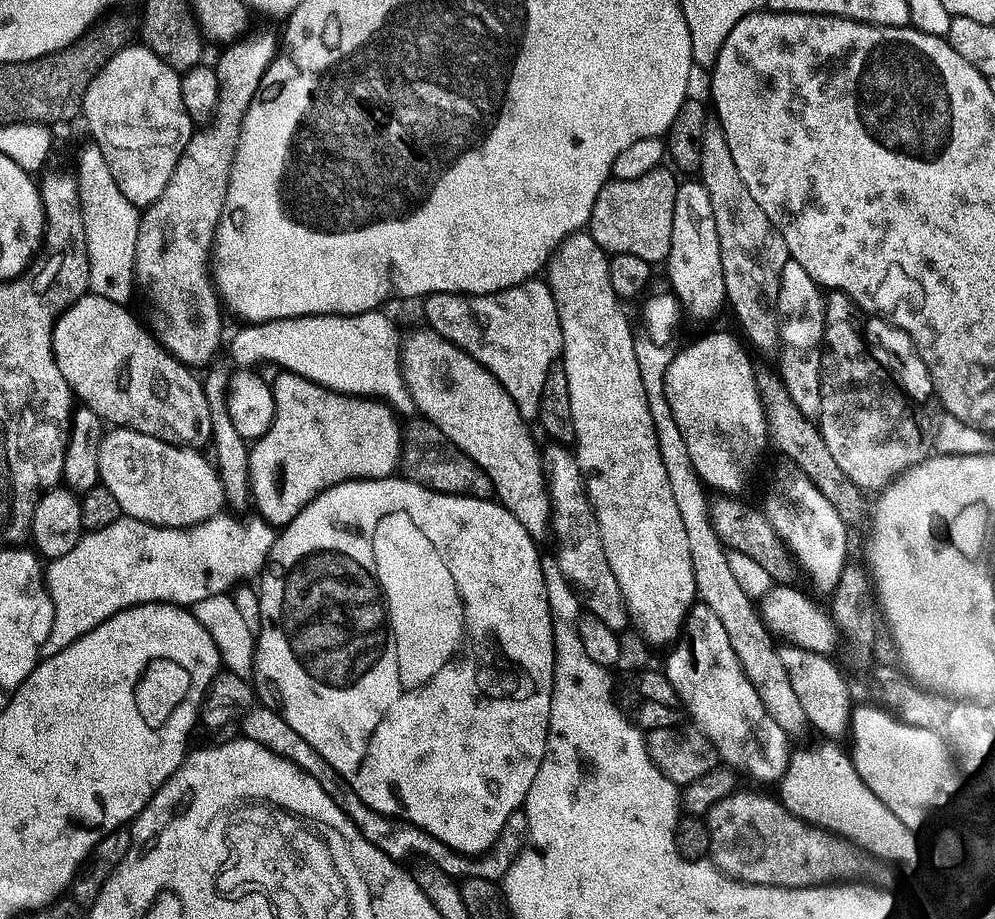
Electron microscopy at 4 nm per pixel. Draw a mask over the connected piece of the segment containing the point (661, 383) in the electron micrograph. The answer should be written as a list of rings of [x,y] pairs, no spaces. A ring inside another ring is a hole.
[[[651,348],[637,349],[639,369],[642,370],[643,389],[646,390],[647,405],[650,406],[651,418],[654,420],[655,436],[658,438],[659,454],[666,468],[667,480],[671,493],[678,505],[678,512],[686,526],[687,541],[692,552],[697,597],[708,606],[711,617],[722,624],[728,634],[729,644],[737,656],[744,676],[749,679],[756,676],[760,684],[780,684],[784,680],[784,670],[778,662],[778,646],[770,646],[765,621],[756,614],[745,590],[730,568],[725,547],[722,545],[715,529],[711,525],[710,502],[706,500],[705,487],[692,467],[688,447],[674,420],[667,394],[665,392],[665,376],[672,362],[673,353],[667,349],[656,351]]]

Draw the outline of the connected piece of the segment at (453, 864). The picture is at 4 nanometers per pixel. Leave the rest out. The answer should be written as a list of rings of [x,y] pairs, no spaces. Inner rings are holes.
[[[257,706],[244,717],[242,727],[244,727],[243,739],[258,742],[258,746],[266,746],[266,750],[278,754],[283,760],[294,762],[294,766],[298,766],[306,774],[310,774],[310,778],[318,781],[340,803],[340,807],[358,826],[360,833],[374,846],[378,846],[378,850],[382,850],[391,860],[408,862],[404,860],[410,859],[411,856],[418,856],[416,858],[436,864],[453,878],[481,876],[484,880],[499,881],[508,872],[513,859],[522,851],[522,833],[525,831],[523,815],[517,814],[508,821],[504,828],[504,835],[496,841],[490,854],[483,858],[461,856],[459,852],[447,848],[442,842],[423,832],[421,828],[415,828],[403,819],[383,816],[370,810],[370,806],[366,806],[366,802],[362,802],[362,798],[358,798],[358,794],[354,794],[354,790],[345,784],[343,778],[334,770],[334,766],[330,766],[330,762],[326,762],[326,758],[322,758],[322,754],[318,754],[318,750],[314,750],[314,746],[310,746],[310,742],[306,742],[302,734],[298,734],[298,730],[293,730],[290,722],[280,717],[279,711],[268,706]]]

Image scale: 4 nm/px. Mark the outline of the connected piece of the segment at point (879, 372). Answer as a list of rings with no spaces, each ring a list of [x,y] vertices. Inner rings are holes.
[[[842,346],[826,352],[822,356],[822,393],[818,404],[820,409],[818,427],[828,446],[830,456],[834,458],[837,468],[843,472],[847,481],[866,492],[879,491],[881,486],[887,480],[893,479],[898,472],[898,468],[893,465],[880,464],[884,458],[882,454],[886,452],[886,448],[880,446],[888,438],[892,426],[898,422],[896,418],[902,412],[902,400],[890,388],[893,381],[888,370],[875,357],[850,355],[849,350]]]

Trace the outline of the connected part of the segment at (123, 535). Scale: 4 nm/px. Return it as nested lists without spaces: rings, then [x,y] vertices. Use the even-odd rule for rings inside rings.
[[[121,518],[109,528],[85,535],[70,554],[47,565],[46,583],[56,617],[52,633],[42,645],[43,655],[62,654],[74,641],[125,608],[143,604],[195,606],[211,596],[231,593],[231,588],[247,576],[255,577],[265,567],[269,545],[260,544],[259,534],[247,532],[239,519],[226,519],[192,528],[156,528]]]

